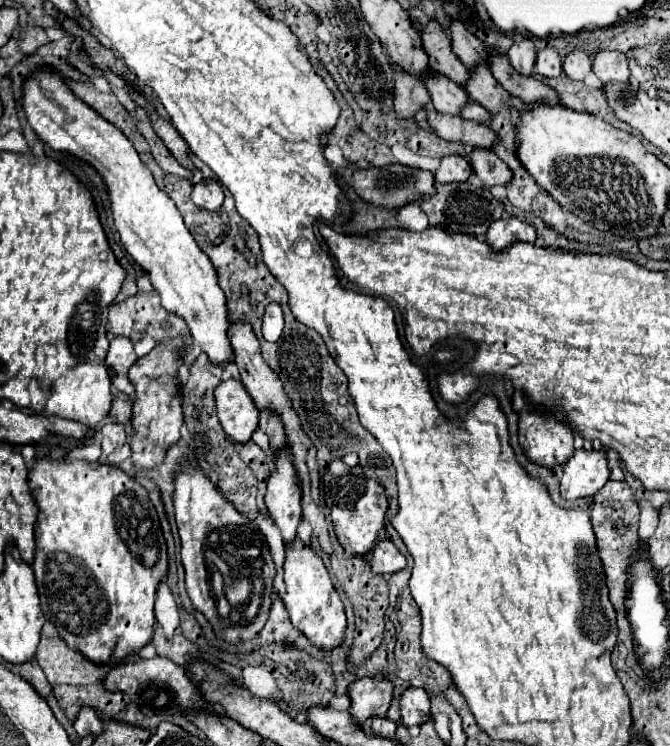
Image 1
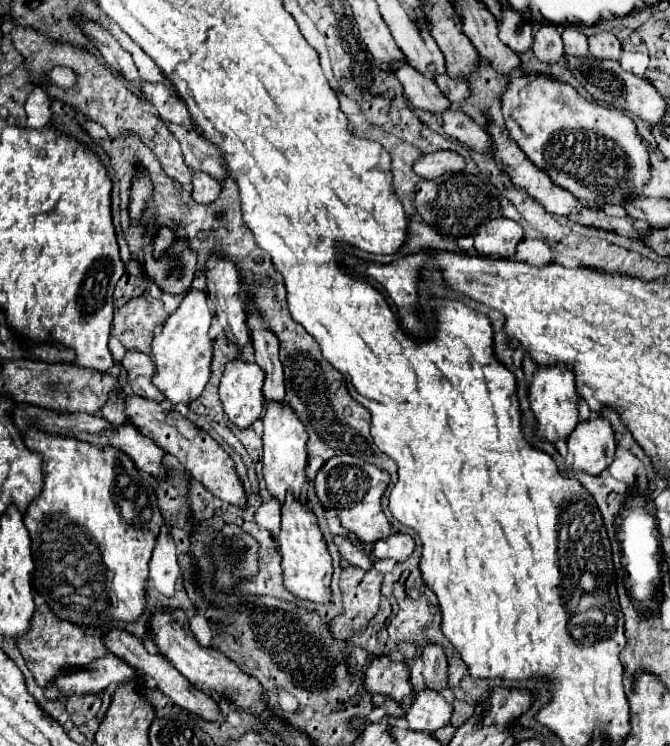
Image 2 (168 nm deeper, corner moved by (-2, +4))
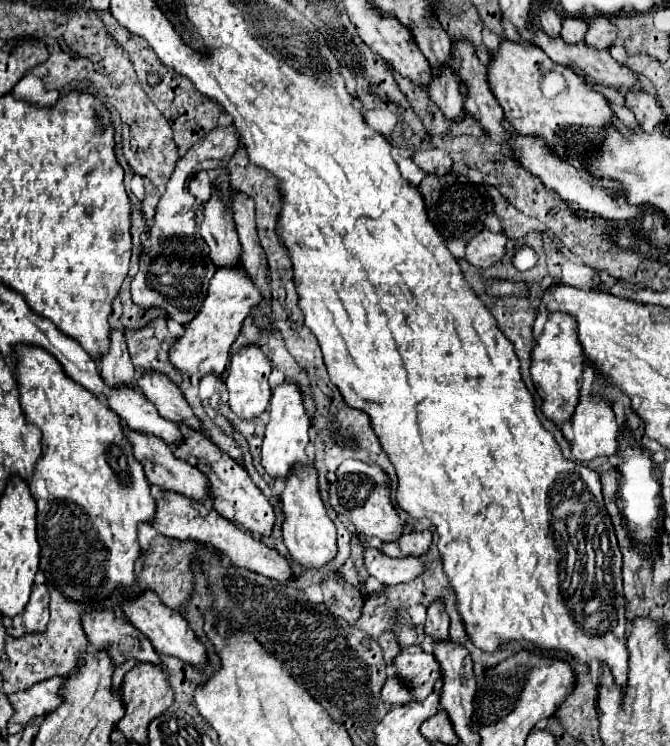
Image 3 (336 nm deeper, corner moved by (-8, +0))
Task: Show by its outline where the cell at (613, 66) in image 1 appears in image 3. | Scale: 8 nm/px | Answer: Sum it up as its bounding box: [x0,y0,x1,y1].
[584,16,616,50]

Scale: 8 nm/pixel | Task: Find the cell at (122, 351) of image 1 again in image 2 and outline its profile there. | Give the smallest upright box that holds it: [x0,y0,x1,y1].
[122,350,164,402]

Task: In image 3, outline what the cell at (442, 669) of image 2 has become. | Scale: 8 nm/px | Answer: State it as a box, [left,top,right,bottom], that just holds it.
[424,600,448,640]

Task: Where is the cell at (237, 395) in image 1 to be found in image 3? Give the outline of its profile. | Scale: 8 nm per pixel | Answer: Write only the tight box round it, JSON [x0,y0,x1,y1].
[226,344,272,420]

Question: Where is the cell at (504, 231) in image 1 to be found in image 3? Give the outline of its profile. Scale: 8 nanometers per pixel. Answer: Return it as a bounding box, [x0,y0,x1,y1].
[466,230,506,268]

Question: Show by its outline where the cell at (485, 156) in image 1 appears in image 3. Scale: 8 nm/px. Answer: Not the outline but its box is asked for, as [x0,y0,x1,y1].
[428,66,462,120]

